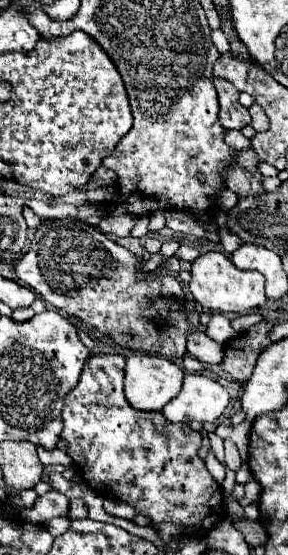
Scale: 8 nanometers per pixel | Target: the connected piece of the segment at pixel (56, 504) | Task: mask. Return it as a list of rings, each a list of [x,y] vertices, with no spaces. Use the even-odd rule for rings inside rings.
[[[51,489],[43,497],[37,497],[37,501],[31,509],[21,510],[20,517],[22,521],[43,525],[53,517],[67,515],[67,507],[69,507],[69,499],[65,495],[61,495],[59,491]]]

